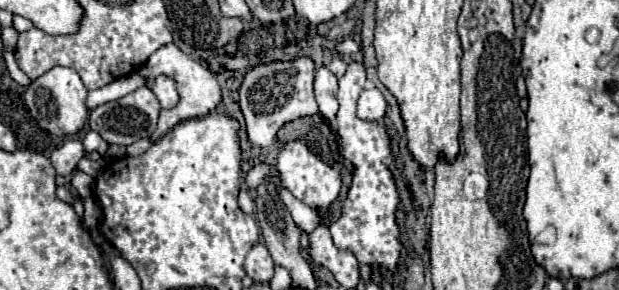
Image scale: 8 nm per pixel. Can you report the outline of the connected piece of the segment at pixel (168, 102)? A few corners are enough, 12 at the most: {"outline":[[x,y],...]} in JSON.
{"outline":[[154,78],[150,88],[164,110],[180,100],[174,80]]}

